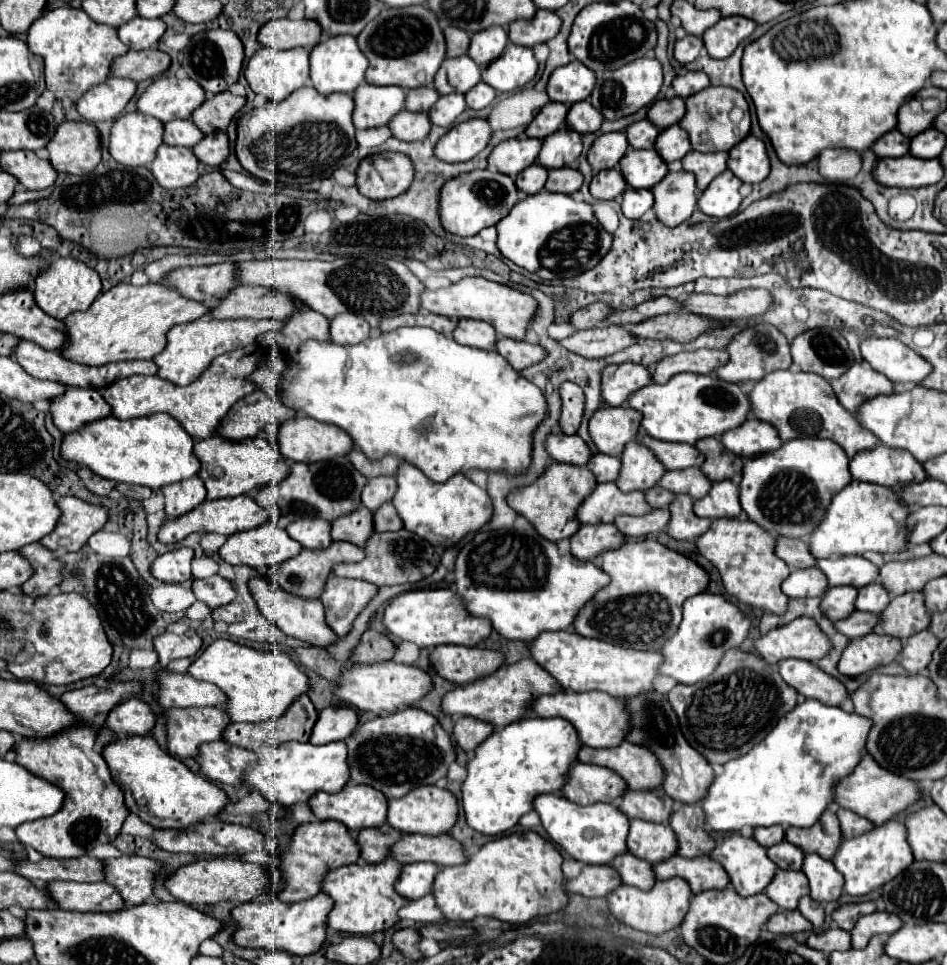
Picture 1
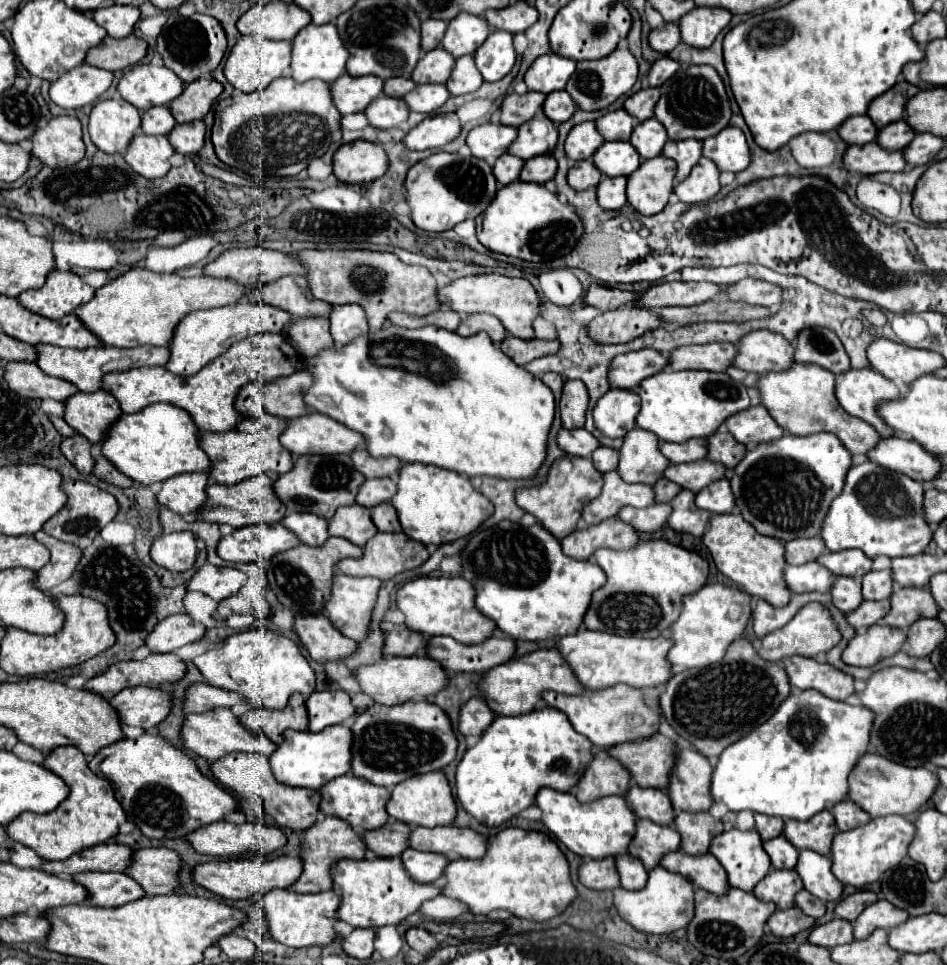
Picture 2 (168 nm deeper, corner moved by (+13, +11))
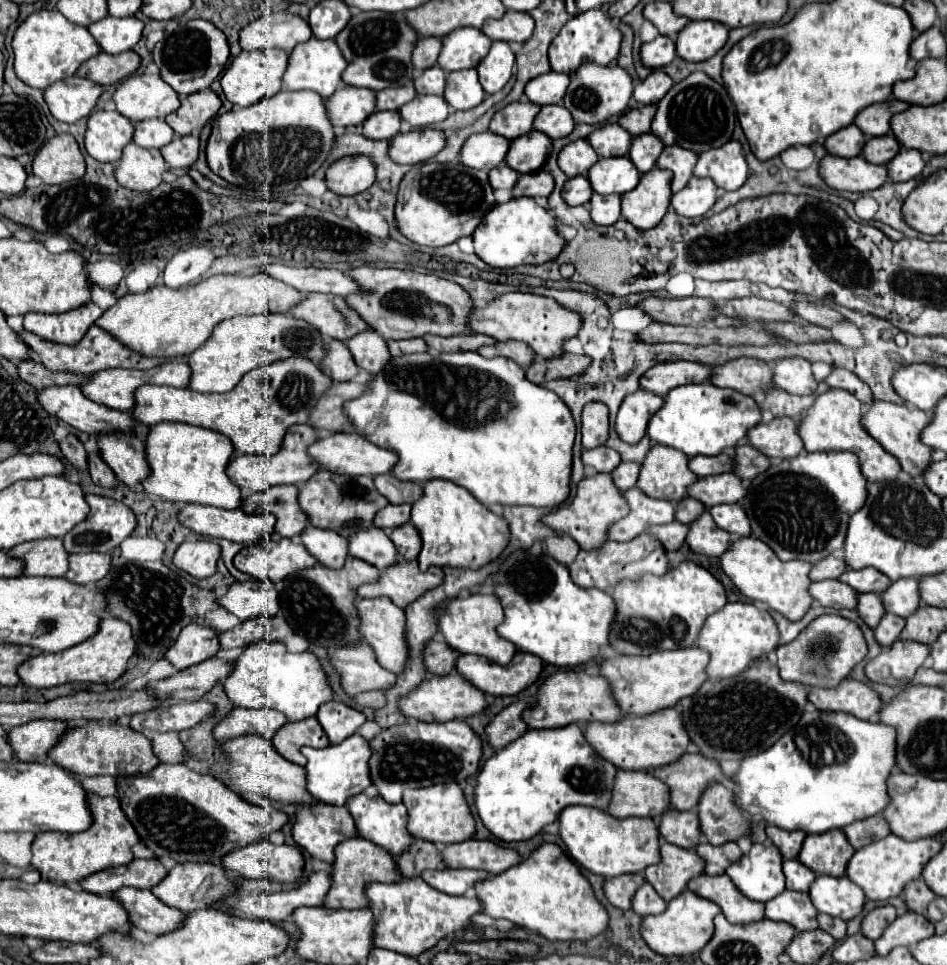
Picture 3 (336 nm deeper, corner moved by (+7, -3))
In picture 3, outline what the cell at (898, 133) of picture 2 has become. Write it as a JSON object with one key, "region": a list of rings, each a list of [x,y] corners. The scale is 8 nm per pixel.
{"region":[[[880,136],[880,138],[870,138],[862,154],[870,164],[888,164],[900,152],[900,148],[902,146],[894,136]]]}

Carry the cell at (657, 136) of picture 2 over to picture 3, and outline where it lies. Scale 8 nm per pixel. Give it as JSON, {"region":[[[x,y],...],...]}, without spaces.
{"region":[[[642,134],[642,136],[632,138],[630,160],[644,174],[656,166],[656,160],[662,154],[662,150],[664,150],[664,144],[662,144],[662,140],[658,140],[658,136]]]}

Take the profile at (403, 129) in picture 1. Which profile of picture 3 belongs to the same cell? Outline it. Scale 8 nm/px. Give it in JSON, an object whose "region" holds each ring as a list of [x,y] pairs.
{"region":[[[374,112],[362,124],[362,134],[370,140],[392,140],[392,136],[400,134],[402,116],[398,112]]]}

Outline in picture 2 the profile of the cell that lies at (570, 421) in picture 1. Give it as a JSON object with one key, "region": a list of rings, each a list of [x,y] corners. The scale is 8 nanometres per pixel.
{"region":[[[572,380],[564,384],[562,400],[560,400],[560,414],[562,414],[562,426],[568,430],[582,428],[586,422],[586,410],[588,410],[588,388],[580,380]]]}

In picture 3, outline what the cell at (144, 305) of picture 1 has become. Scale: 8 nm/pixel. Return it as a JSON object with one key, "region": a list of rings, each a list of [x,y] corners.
{"region":[[[218,274],[208,280],[198,282],[194,286],[186,286],[186,288],[178,288],[178,290],[158,284],[140,294],[128,292],[122,298],[118,298],[118,302],[112,308],[108,308],[94,324],[100,326],[102,330],[106,330],[108,334],[112,334],[118,342],[126,344],[126,348],[130,348],[132,352],[138,352],[142,356],[154,356],[154,358],[178,358],[178,356],[188,356],[198,346],[202,346],[202,342],[208,340],[208,336],[212,334],[212,328],[226,318],[234,318],[234,316],[242,316],[242,314],[290,314],[288,310],[292,306],[296,306],[298,300],[302,300],[302,298],[304,298],[304,294],[300,294],[298,290],[294,290],[290,286],[286,288],[286,284],[282,284],[280,280],[274,280],[272,276],[266,276],[266,274],[252,274],[252,276]]]}

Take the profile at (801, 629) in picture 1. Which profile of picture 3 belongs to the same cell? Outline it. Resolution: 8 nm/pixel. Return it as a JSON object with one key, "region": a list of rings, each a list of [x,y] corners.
{"region":[[[818,616],[818,620],[812,620],[794,642],[776,648],[780,678],[806,686],[832,688],[840,680],[848,678],[854,664],[866,656],[866,650],[864,636],[852,620],[842,616]]]}

